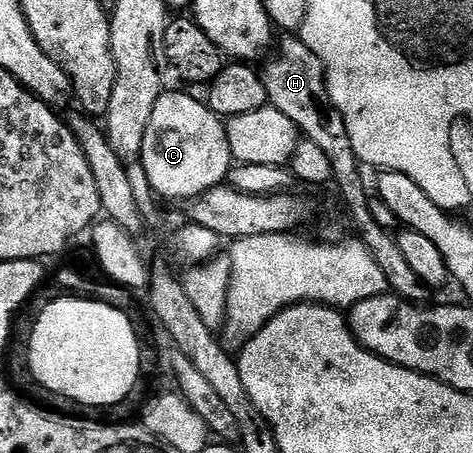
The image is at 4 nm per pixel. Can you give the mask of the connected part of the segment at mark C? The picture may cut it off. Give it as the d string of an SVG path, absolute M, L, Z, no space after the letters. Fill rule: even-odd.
M165 92L149 116L149 128L145 128L142 162L148 184L163 198L184 200L213 189L226 179L223 177L233 165L224 119L191 94Z

